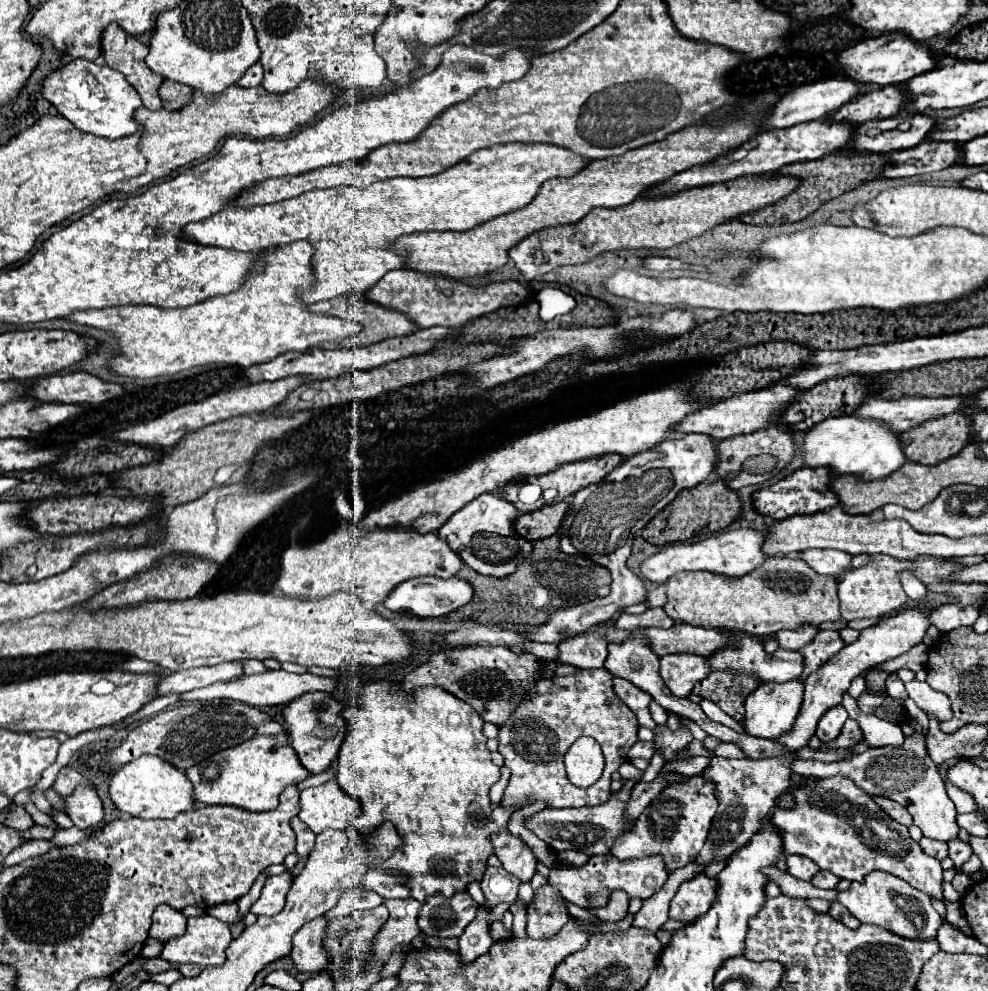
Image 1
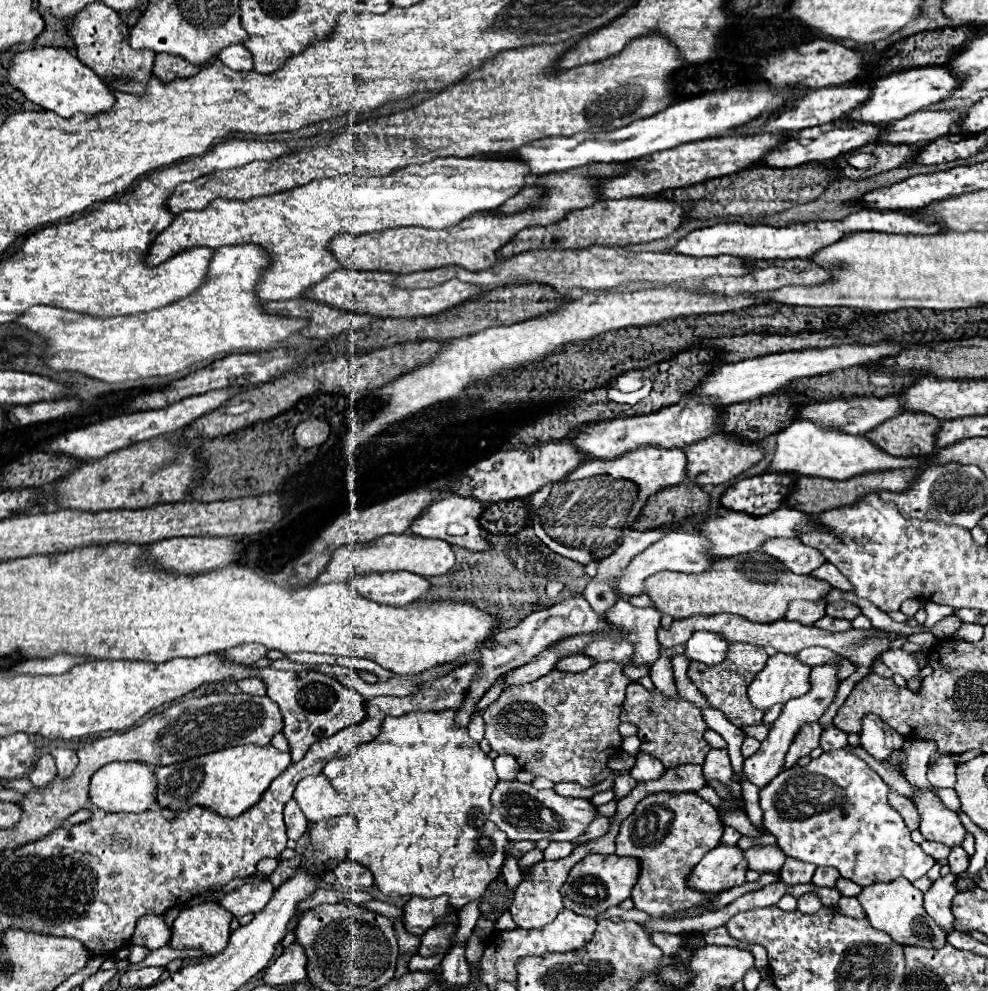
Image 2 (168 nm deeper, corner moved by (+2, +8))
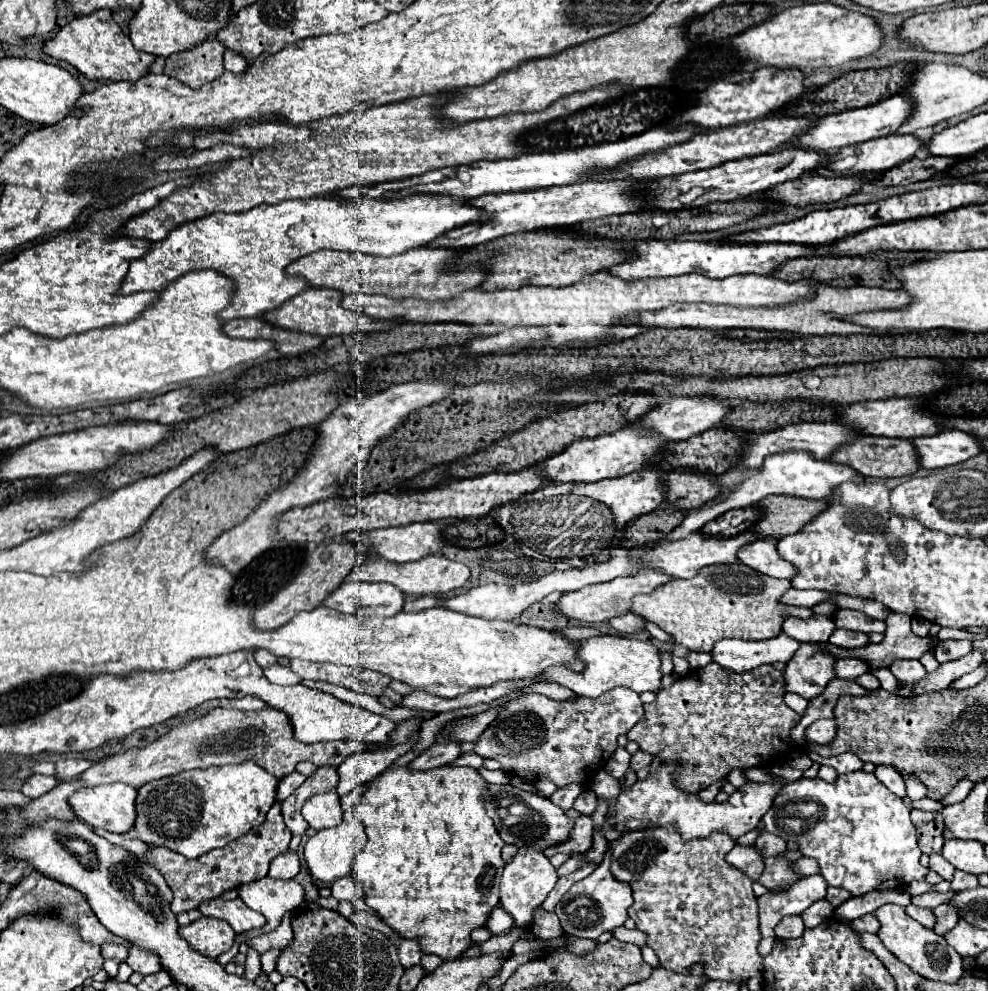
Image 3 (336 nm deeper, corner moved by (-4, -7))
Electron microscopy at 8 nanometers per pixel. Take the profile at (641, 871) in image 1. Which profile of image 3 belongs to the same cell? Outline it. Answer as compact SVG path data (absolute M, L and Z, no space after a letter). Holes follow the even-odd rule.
M606 850L600 868L594 870L584 880L576 882L568 890L568 894L562 898L562 902L558 902L554 912L558 914L560 924L566 934L596 940L600 934L622 926L628 920L630 906L632 906L632 888L626 882L614 880L614 876L610 872L610 850ZM584 894L588 894L588 896L584 896Z

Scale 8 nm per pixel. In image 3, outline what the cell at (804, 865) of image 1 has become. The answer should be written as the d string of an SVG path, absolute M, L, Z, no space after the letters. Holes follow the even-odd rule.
M820 874L804 876L802 880L794 882L788 892L766 892L758 898L760 906L760 934L762 938L772 938L776 924L788 914L802 914L808 906L816 900L826 896L826 880Z

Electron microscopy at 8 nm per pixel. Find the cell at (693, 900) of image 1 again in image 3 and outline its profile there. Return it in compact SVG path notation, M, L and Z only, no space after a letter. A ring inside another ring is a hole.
M734 846L728 854L726 854L726 862L734 868L738 868L740 872L748 874L748 878L752 882L756 882L764 870L764 862L758 856L756 848L744 848L744 846Z

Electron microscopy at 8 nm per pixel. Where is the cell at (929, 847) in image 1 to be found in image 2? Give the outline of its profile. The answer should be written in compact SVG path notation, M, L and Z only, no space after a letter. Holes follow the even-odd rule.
M924 841L922 845L922 851L926 853L926 855L930 855L930 857L934 857L936 861L940 861L940 859L946 859L948 857L948 853L950 853L950 849L946 847L946 845L942 845L942 843L932 843L932 841Z

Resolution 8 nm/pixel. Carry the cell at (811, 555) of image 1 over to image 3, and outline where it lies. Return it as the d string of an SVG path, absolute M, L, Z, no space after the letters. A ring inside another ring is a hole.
M762 540L758 544L750 544L750 548L742 548L742 562L766 576L774 576L774 578L784 578L784 580L792 580L798 570L794 568L794 564L790 564L788 560L784 560L776 546L770 544L770 540Z

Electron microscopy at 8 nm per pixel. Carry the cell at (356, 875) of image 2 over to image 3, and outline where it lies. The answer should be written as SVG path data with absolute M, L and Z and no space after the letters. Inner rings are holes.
M344 876L342 880L334 882L334 884L330 886L330 890L332 890L332 896L334 896L334 898L338 898L338 900L354 902L354 900L364 898L364 896L360 894L362 890L358 888L358 882L354 880L354 876Z

